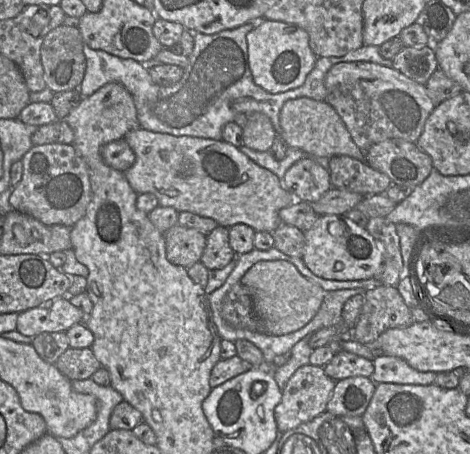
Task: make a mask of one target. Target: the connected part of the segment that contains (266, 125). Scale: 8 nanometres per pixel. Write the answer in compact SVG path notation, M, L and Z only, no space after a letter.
M260 112L246 116L246 123L242 128L244 144L259 152L270 151L277 137L270 119Z

